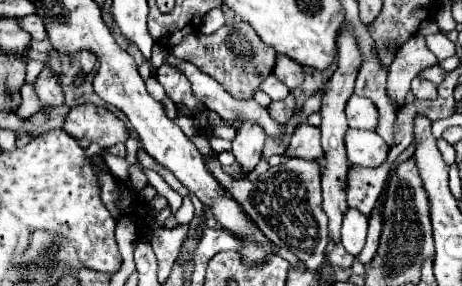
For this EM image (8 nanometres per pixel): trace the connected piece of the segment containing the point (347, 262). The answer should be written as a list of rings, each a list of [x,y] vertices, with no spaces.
[[[328,243],[326,247],[326,263],[330,263],[332,267],[342,267],[342,269],[350,269],[354,263],[354,255],[350,255],[342,243]]]

